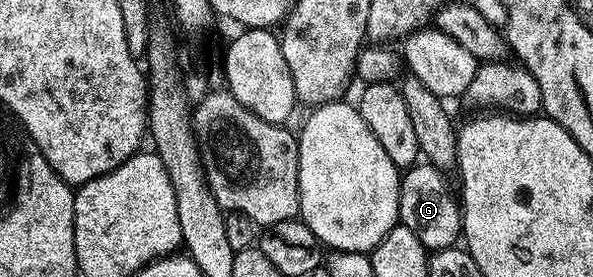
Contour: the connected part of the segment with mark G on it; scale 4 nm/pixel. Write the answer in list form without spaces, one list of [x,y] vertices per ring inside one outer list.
[[[417,162],[407,169],[400,178],[400,218],[414,234],[418,234],[418,242],[429,250],[451,248],[462,236],[461,205],[448,194],[444,186],[445,175],[432,164]]]

